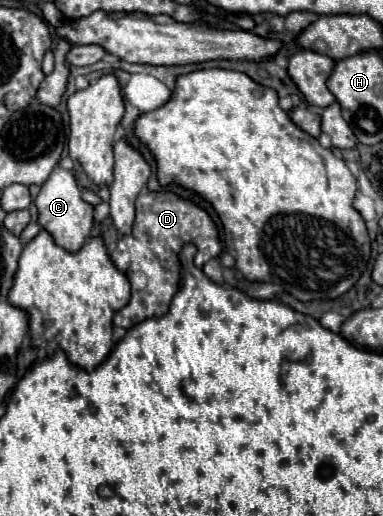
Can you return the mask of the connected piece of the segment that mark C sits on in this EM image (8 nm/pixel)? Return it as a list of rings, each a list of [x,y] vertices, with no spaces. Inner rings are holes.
[[[56,168],[50,178],[42,184],[40,194],[34,200],[34,206],[38,208],[38,224],[52,236],[52,240],[62,246],[68,252],[78,252],[88,238],[92,230],[92,218],[94,218],[94,208],[86,204],[80,196],[80,186],[70,170]]]

